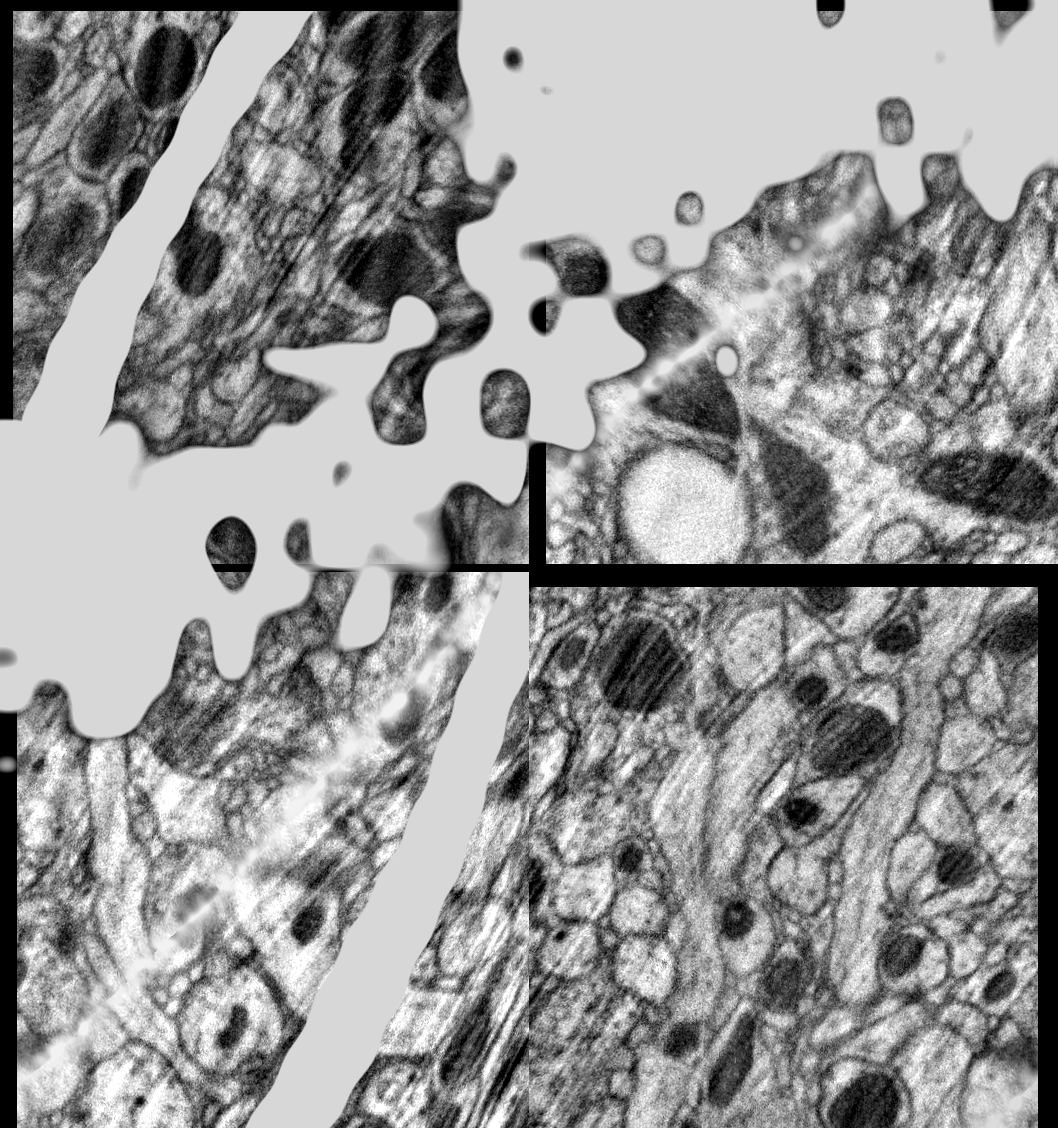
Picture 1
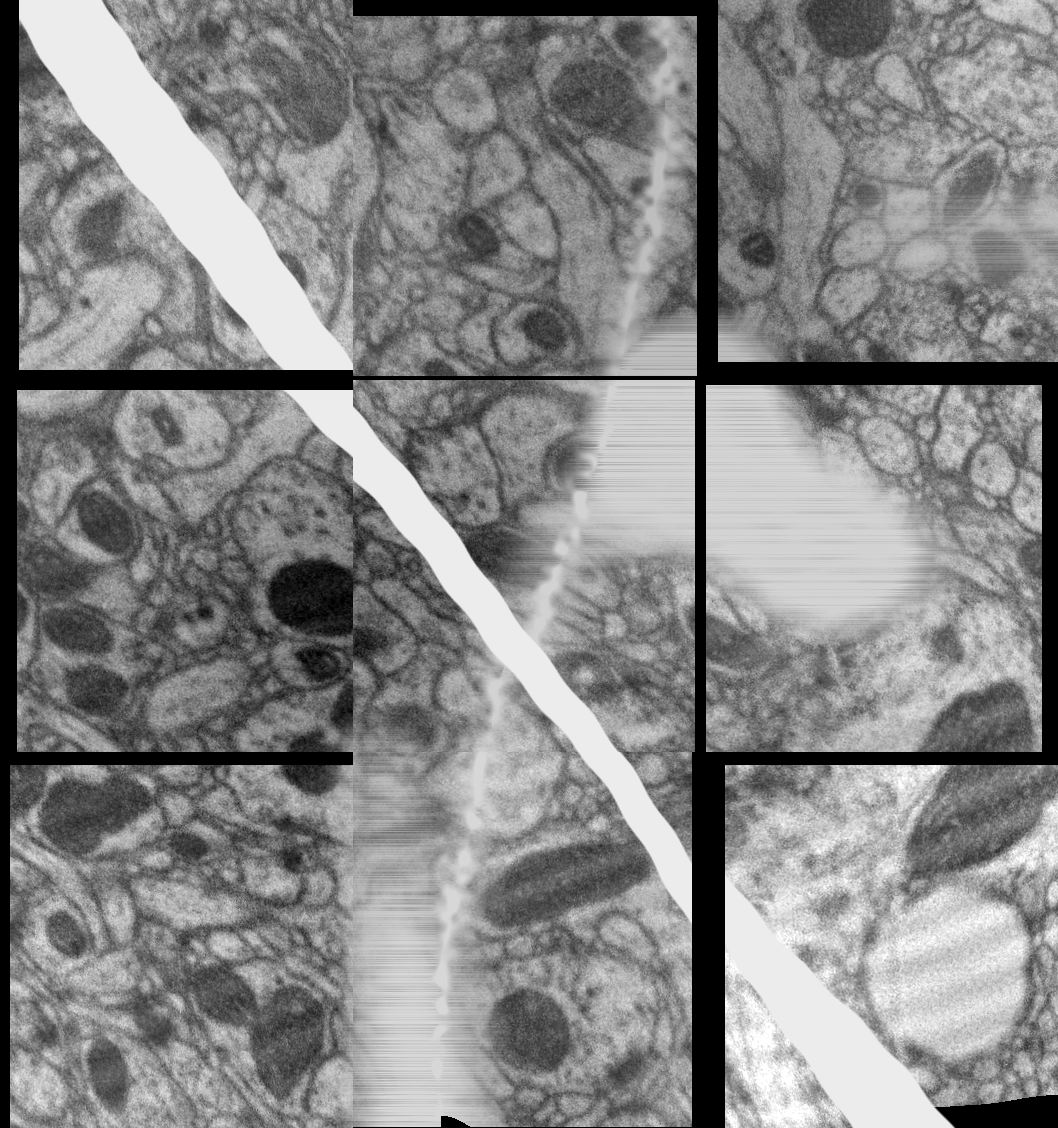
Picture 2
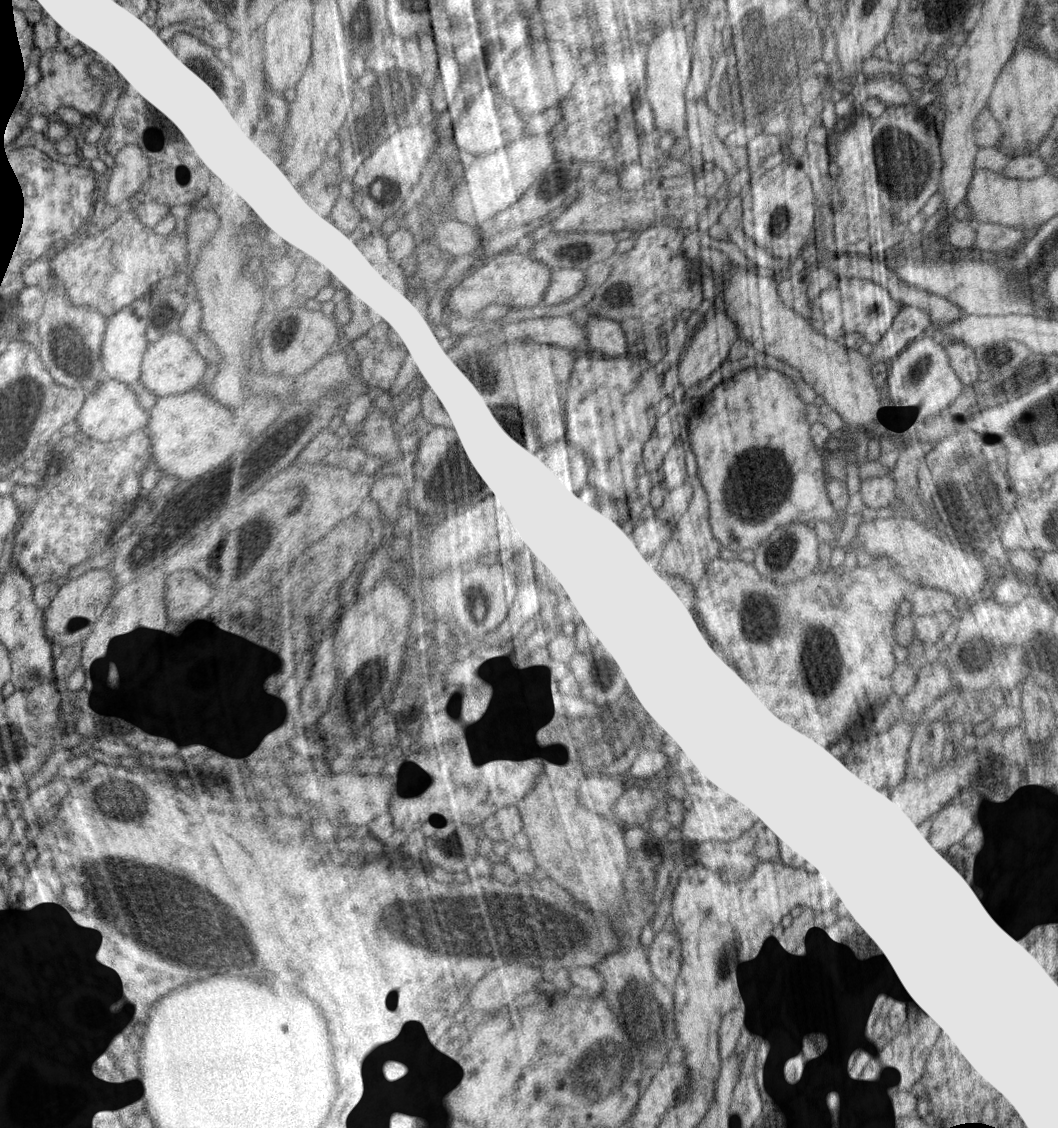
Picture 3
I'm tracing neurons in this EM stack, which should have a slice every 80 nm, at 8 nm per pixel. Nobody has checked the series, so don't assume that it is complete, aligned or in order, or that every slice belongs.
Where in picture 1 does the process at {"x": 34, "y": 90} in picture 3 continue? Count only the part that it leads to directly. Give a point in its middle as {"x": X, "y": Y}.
{"x": 569, "y": 658}

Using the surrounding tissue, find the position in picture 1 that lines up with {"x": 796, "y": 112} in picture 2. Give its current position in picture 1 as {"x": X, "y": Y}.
{"x": 697, "y": 765}

